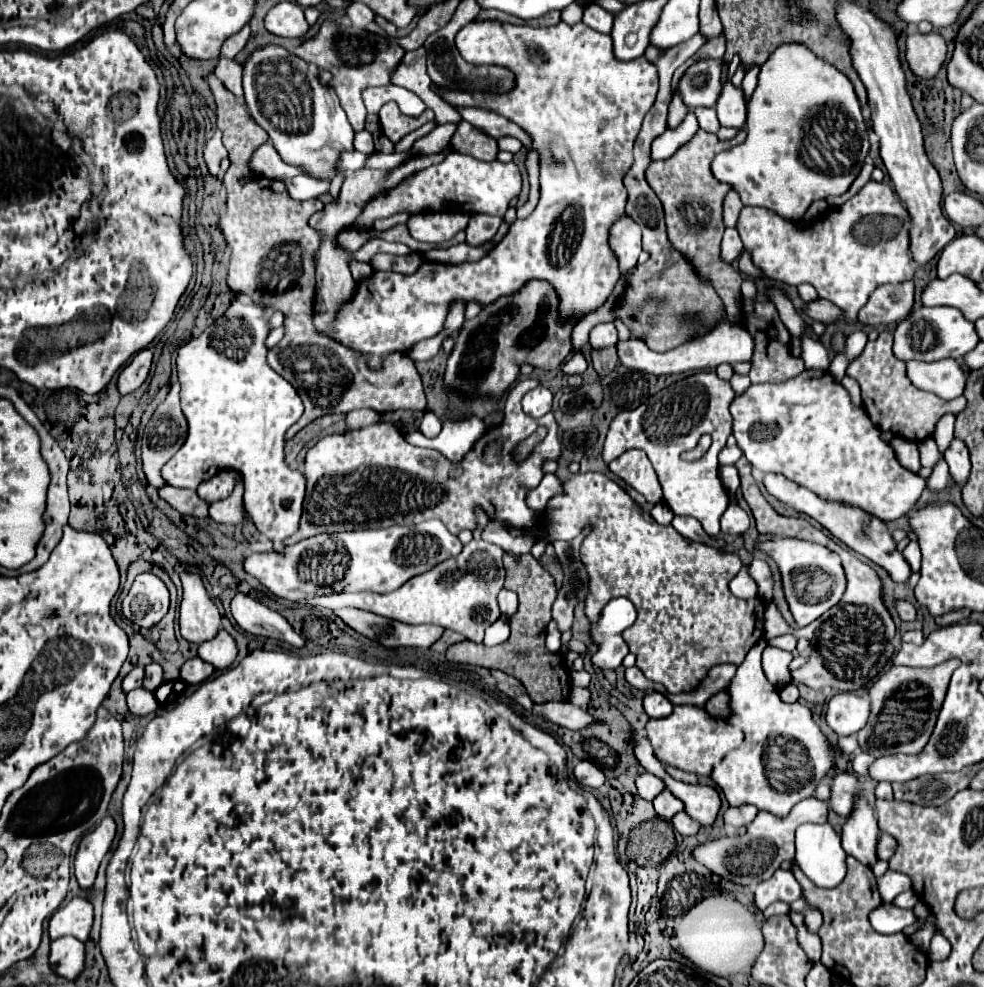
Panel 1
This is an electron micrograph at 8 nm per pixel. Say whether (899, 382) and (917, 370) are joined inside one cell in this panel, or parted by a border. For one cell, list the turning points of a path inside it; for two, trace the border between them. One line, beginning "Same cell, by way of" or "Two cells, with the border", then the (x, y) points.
Two cells, with the border (906, 362), (907, 375), (915, 387), (930, 391), (943, 399), (943, 401), (948, 402), (962, 396)

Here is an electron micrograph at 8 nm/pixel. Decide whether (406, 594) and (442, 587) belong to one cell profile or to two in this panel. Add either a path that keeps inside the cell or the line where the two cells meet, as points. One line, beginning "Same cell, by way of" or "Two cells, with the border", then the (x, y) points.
Same cell, by way of (424, 596)

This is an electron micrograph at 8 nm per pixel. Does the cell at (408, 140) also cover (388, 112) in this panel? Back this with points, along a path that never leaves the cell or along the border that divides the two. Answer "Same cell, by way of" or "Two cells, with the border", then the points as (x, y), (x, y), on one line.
Two cells, with the border (394, 144), (398, 143), (404, 136), (420, 128), (426, 123), (429, 123), (434, 120)

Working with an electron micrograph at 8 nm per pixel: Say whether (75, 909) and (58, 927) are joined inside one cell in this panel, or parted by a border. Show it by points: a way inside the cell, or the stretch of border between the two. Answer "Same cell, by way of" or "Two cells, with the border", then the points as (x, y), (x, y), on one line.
Same cell, by way of (68, 919)

